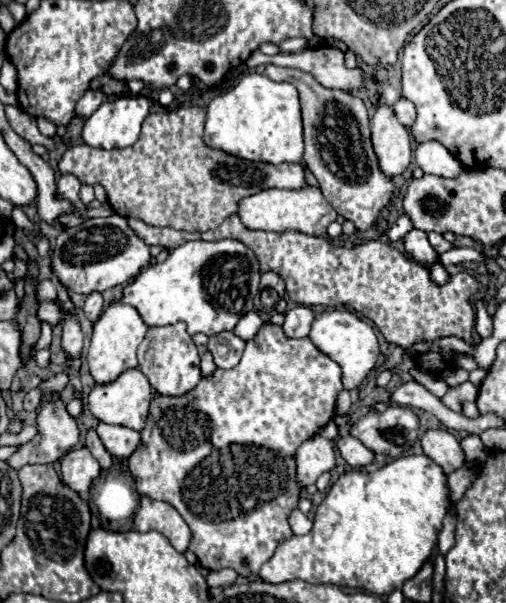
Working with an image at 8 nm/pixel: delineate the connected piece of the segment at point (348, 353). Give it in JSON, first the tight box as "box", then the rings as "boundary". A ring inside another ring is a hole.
{"box":[308,309,380,391],"boundary":[[[348,309],[324,311],[322,315],[318,315],[316,321],[312,323],[312,331],[308,337],[322,353],[326,353],[342,367],[342,383],[344,383],[344,389],[348,391],[356,389],[364,381],[364,377],[372,371],[380,355],[380,345],[378,345],[374,327],[366,319],[358,317]]]}

